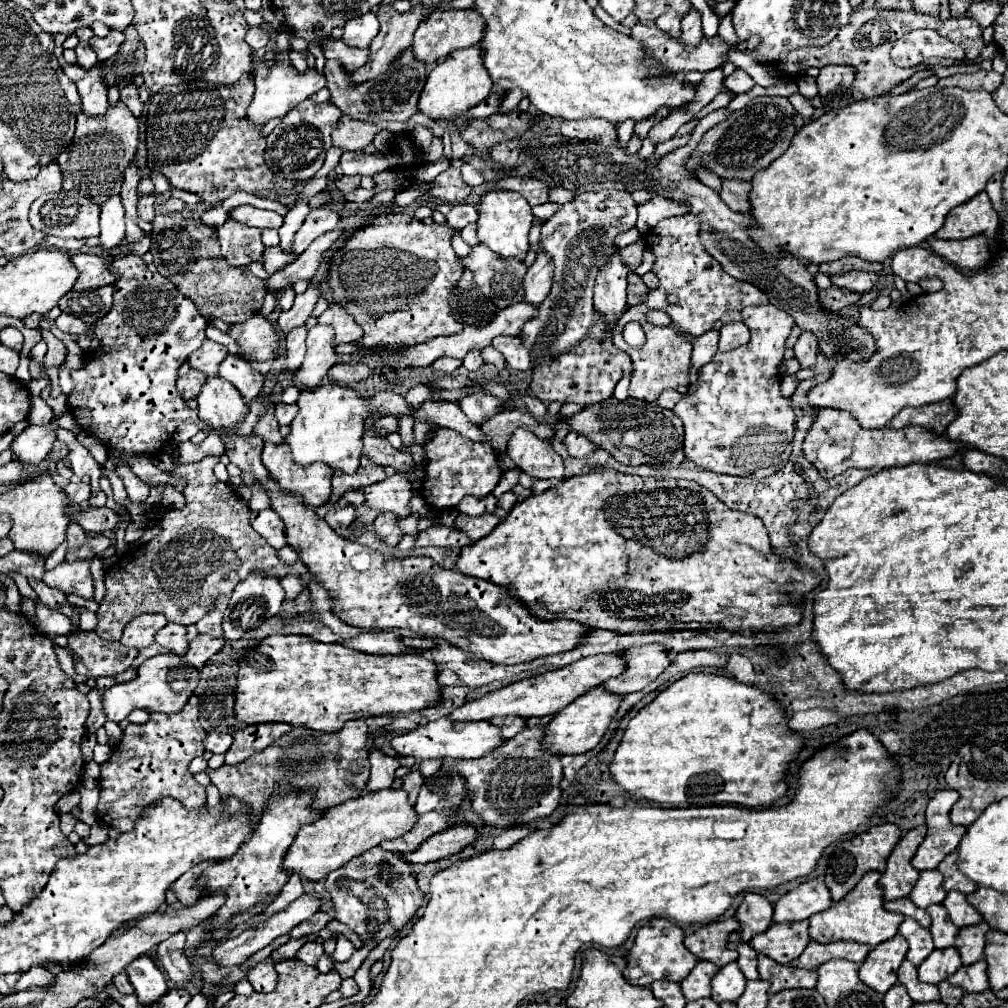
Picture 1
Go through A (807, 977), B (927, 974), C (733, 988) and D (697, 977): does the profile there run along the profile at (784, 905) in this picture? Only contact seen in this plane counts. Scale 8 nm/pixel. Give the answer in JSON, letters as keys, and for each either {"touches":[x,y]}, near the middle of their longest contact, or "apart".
{"A":"apart","B":"apart","C":"apart","D":"apart"}

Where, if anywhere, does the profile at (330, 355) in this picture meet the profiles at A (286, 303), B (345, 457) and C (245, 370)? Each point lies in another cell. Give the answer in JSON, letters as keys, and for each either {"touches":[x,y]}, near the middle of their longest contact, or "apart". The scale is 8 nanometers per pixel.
{"A":"apart","B":{"touches":[313,389]},"C":"apart"}

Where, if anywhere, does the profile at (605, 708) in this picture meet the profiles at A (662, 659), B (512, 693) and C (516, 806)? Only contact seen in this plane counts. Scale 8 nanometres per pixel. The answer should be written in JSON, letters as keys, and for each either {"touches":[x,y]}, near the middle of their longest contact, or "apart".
{"A":{"touches":[611,691]},"B":{"touches":[578,696]},"C":{"touches":[545,747]}}

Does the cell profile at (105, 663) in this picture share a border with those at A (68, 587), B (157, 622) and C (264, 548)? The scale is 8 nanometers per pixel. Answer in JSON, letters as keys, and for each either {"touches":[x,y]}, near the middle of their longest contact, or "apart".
{"A":"apart","B":{"touches":[131,647]},"C":{"touches":[99,636]}}

